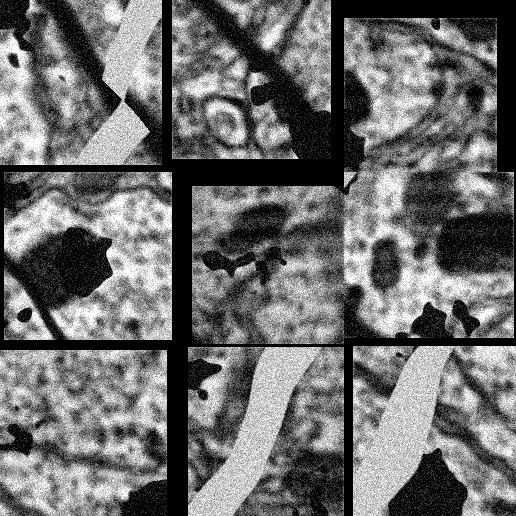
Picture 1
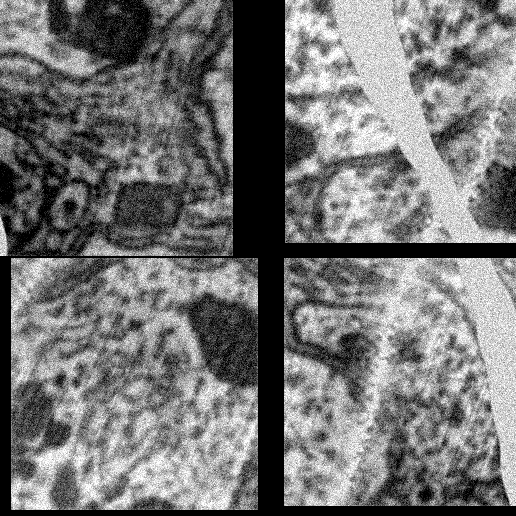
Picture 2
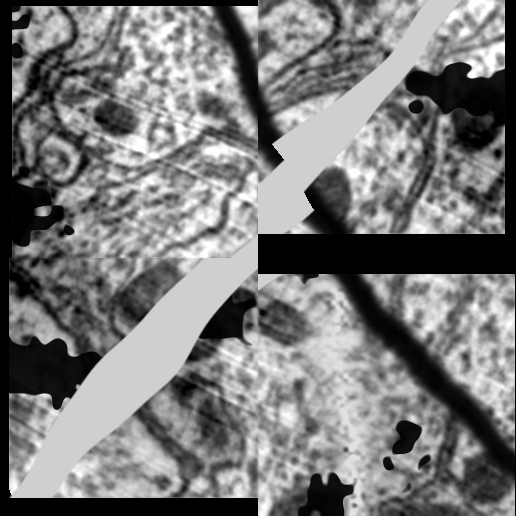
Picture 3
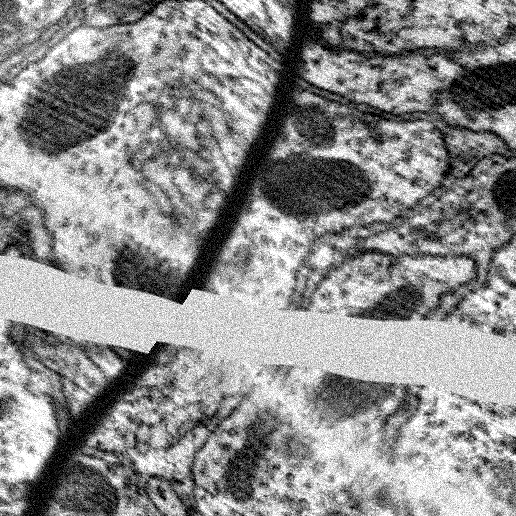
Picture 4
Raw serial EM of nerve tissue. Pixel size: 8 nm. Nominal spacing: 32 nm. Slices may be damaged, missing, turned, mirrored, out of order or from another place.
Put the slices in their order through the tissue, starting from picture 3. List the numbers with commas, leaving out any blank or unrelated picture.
3, 1, 2, 4

